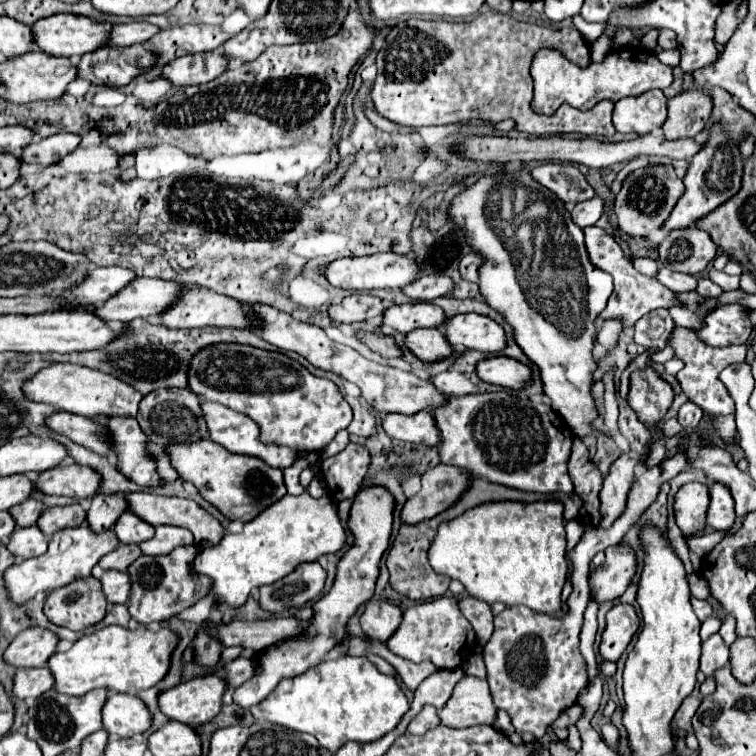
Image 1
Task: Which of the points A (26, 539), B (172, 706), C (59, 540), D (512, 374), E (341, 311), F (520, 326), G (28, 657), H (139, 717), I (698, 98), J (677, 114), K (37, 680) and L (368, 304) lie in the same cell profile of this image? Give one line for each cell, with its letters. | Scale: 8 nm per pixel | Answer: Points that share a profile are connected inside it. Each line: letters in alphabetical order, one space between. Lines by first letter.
A
B
C
D
E L
F
G
H
I J
K

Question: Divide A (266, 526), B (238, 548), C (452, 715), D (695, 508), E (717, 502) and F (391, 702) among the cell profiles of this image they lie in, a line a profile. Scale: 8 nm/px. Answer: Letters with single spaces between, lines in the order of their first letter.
A B
C
D
E
F

